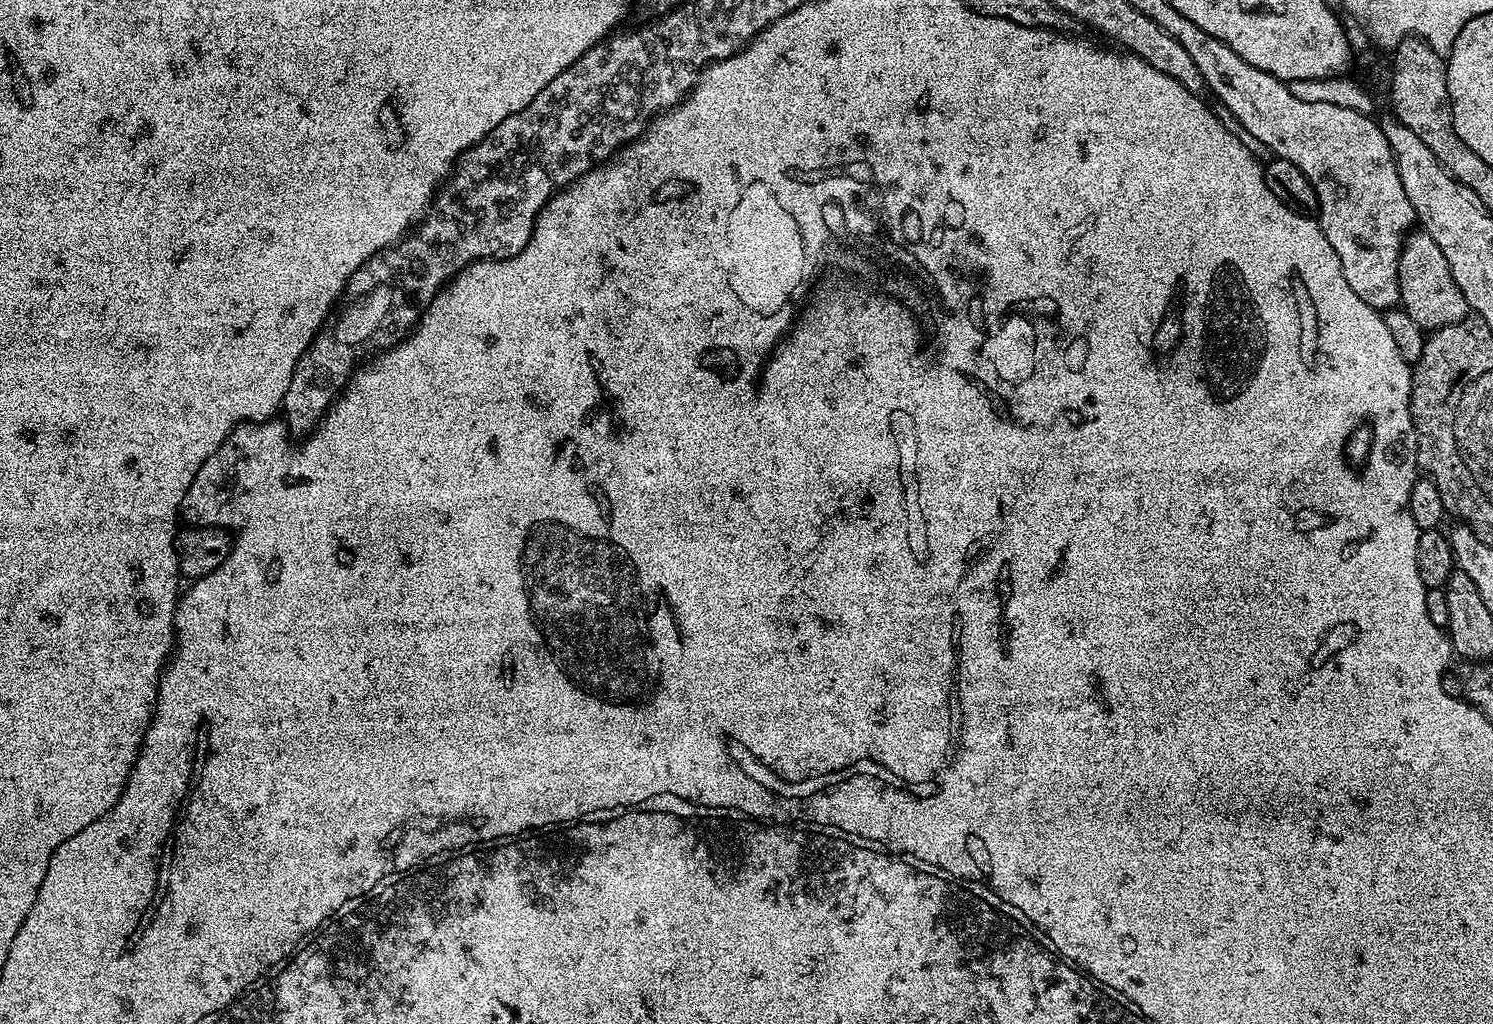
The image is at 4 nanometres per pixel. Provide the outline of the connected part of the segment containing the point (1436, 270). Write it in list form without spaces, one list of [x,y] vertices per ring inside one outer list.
[[[1416,230],[1404,241],[1400,252],[1398,266],[1398,282],[1400,283],[1400,304],[1404,312],[1414,318],[1414,322],[1425,333],[1431,334],[1437,328],[1445,328],[1469,315],[1470,309],[1462,290],[1454,282],[1454,274],[1450,274],[1450,266],[1446,262],[1446,254],[1438,250],[1438,242],[1430,238],[1423,230]]]

